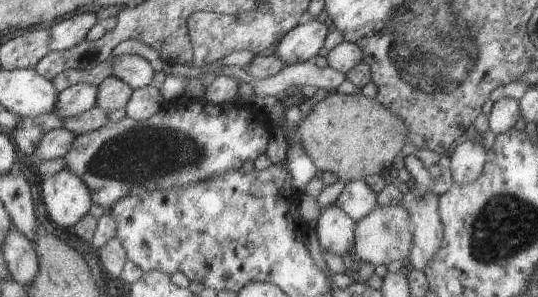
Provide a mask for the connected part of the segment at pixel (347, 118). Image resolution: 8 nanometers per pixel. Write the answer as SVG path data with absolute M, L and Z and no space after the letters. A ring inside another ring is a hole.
M329 92L325 98L313 103L305 111L304 117L298 123L296 139L303 152L309 156L317 170L333 173L339 180L356 181L371 174L388 175L388 171L396 164L397 153L405 144L405 122L385 106L381 106L377 99L366 98L364 95L344 95Z

